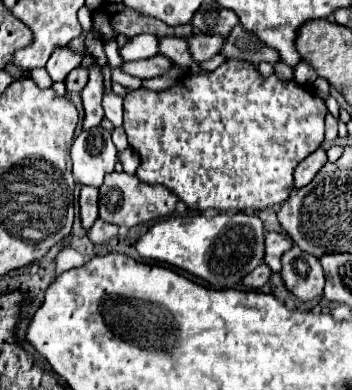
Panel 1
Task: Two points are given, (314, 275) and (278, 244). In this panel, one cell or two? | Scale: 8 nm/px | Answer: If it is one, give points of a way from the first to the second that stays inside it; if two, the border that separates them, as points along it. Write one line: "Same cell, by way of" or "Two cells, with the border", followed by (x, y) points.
Two cells, with the border (280, 273), (282, 269), (281, 259), (283, 259), (283, 255), (286, 252), (288, 252), (288, 250), (290, 250), (290, 248), (294, 244)

